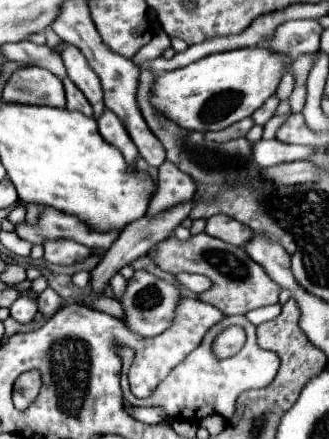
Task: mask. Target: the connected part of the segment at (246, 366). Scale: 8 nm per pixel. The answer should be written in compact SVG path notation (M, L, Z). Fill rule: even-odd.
M227 316L225 320L221 320L219 324L215 324L205 340L202 340L199 348L193 350L189 354L189 358L185 358L181 364L177 364L171 374L159 384L159 388L145 400L139 400L131 394L129 390L129 382L127 382L127 370L131 366L133 360L133 350L127 347L119 347L117 354L121 357L121 390L123 390L123 398L131 404L131 406L159 406L165 408L169 416L177 418L181 416L183 420L203 420L205 416L211 414L219 414L223 418L231 418L235 412L235 400L241 392L245 390L253 390L253 388L263 388L267 386L273 378L275 372L279 370L280 359L274 352L260 349L257 344L256 326L253 326L245 316ZM229 326L241 326L247 334L247 340L243 344L243 348L225 360L219 360L213 354L213 340Z

